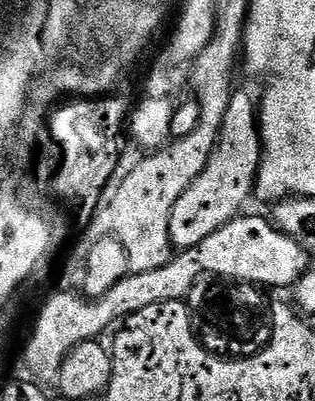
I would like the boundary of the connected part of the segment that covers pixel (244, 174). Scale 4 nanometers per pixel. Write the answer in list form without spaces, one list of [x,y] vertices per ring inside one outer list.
[[[233,90],[226,117],[222,121],[220,136],[210,161],[206,163],[206,169],[202,169],[200,176],[172,206],[168,228],[173,248],[193,247],[206,241],[210,233],[222,229],[222,225],[237,218],[245,210],[244,202],[248,198],[251,200],[256,190],[256,175],[260,171],[260,157],[263,154],[257,96],[252,96],[248,91]]]

